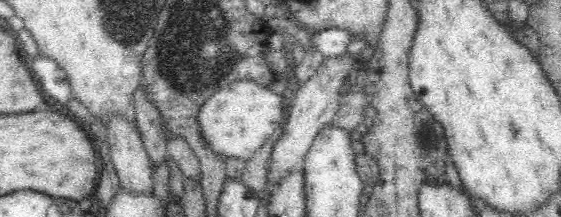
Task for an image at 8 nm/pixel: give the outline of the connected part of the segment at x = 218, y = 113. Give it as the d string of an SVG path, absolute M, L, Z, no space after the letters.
M254 80L229 82L214 94L198 110L198 131L216 155L226 158L239 158L247 161L259 151L274 134L280 120L284 119L287 102L281 94L276 94L267 86Z

